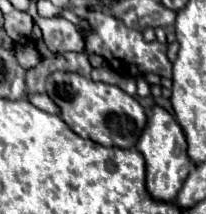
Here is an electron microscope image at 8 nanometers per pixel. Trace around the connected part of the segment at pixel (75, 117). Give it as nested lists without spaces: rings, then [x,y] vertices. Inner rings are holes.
[[[55,72],[47,80],[47,94],[61,108],[61,118],[83,138],[91,138],[93,142],[113,148],[135,148],[139,136],[143,134],[147,122],[145,108],[119,86],[93,82],[81,74]]]

